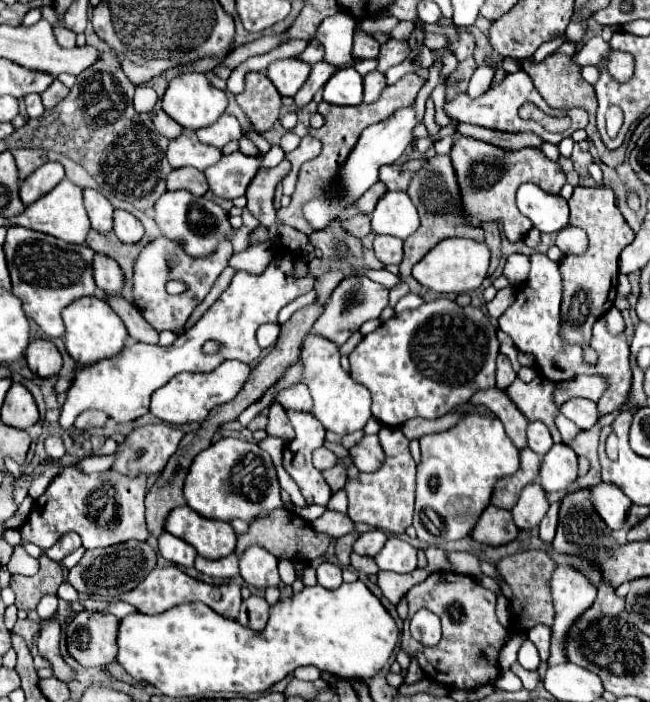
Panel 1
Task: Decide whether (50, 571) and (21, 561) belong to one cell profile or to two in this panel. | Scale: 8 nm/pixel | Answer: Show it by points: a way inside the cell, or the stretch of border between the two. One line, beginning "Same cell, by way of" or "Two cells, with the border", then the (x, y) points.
Two cells, with the border (12, 576), (18, 574), (26, 576), (34, 575), (40, 569), (40, 563), (38, 559)

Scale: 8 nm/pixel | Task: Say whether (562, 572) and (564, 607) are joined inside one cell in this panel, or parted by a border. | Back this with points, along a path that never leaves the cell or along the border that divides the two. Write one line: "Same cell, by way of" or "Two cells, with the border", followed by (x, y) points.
Same cell, by way of (568, 597)

